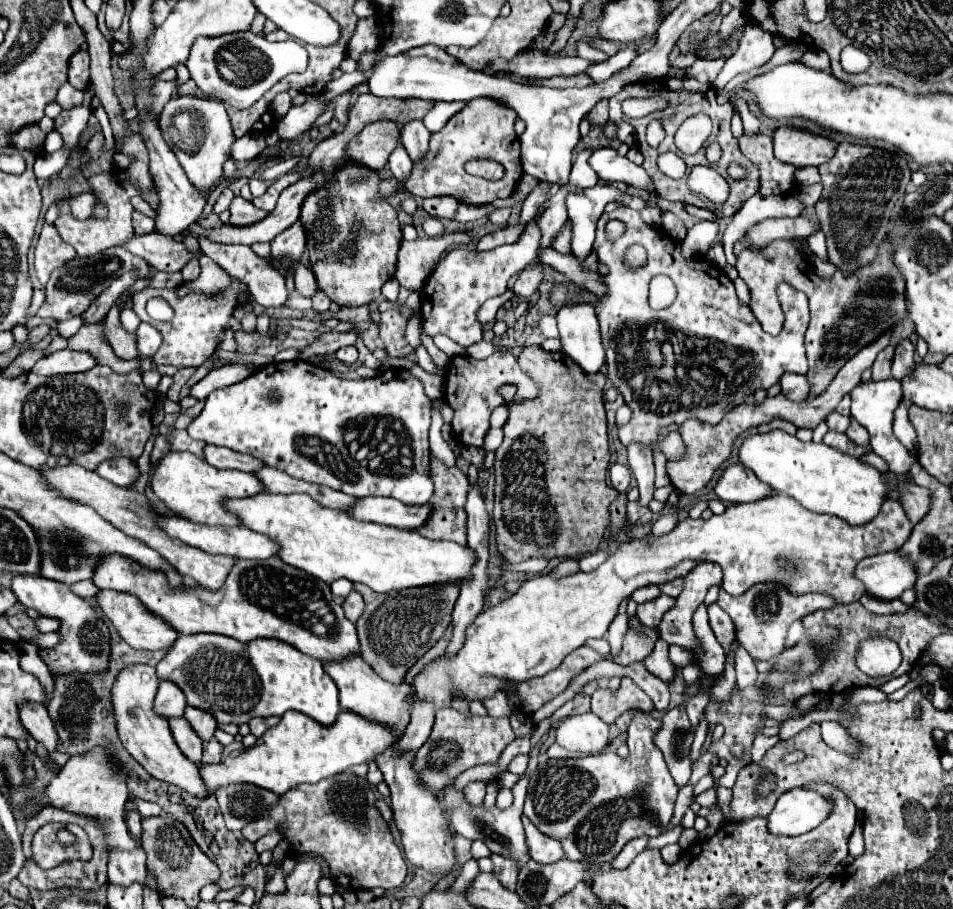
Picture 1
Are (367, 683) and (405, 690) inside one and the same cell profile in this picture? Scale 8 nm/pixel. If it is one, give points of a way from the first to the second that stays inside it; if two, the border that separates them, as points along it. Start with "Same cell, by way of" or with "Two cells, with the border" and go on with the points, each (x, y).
Same cell, by way of (386, 696)

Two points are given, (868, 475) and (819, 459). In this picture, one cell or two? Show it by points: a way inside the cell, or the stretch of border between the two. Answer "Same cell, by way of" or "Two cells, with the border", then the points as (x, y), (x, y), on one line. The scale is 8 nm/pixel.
Same cell, by way of (865, 474), (833, 478)

